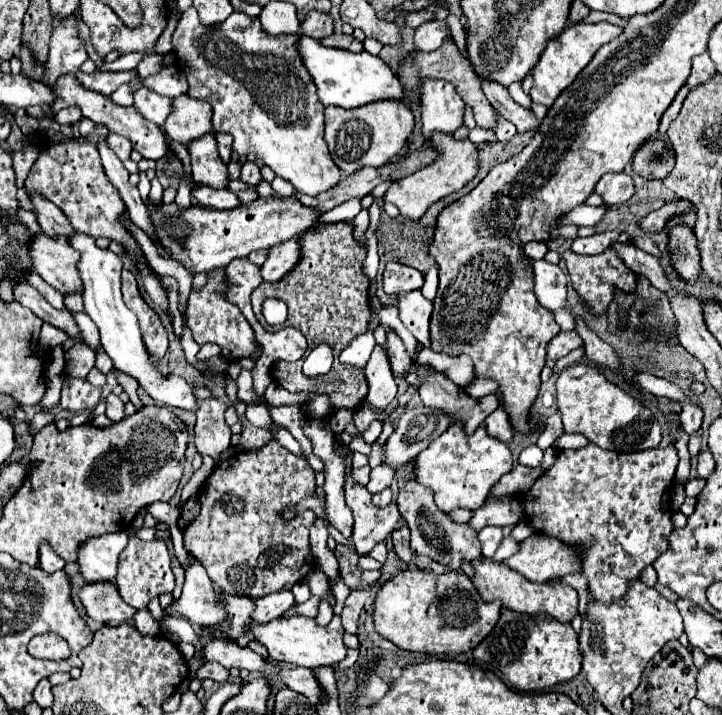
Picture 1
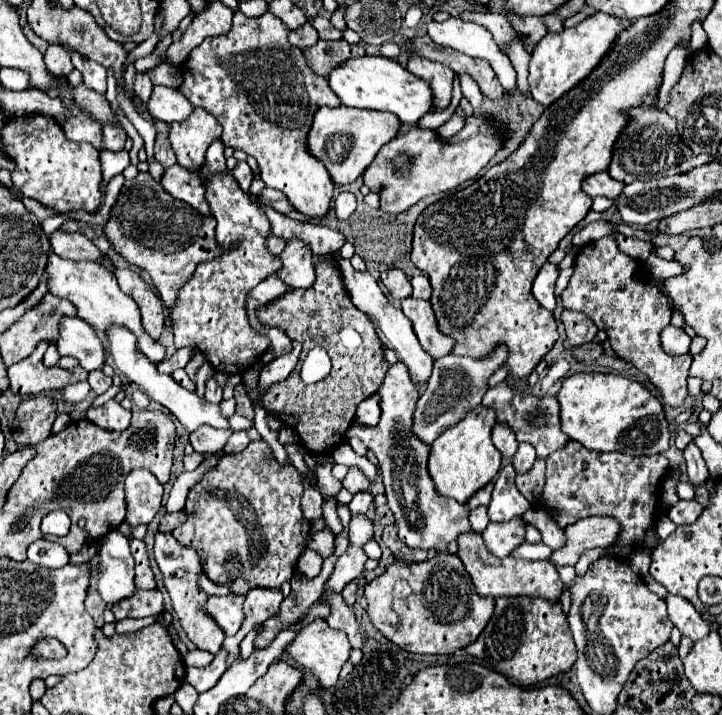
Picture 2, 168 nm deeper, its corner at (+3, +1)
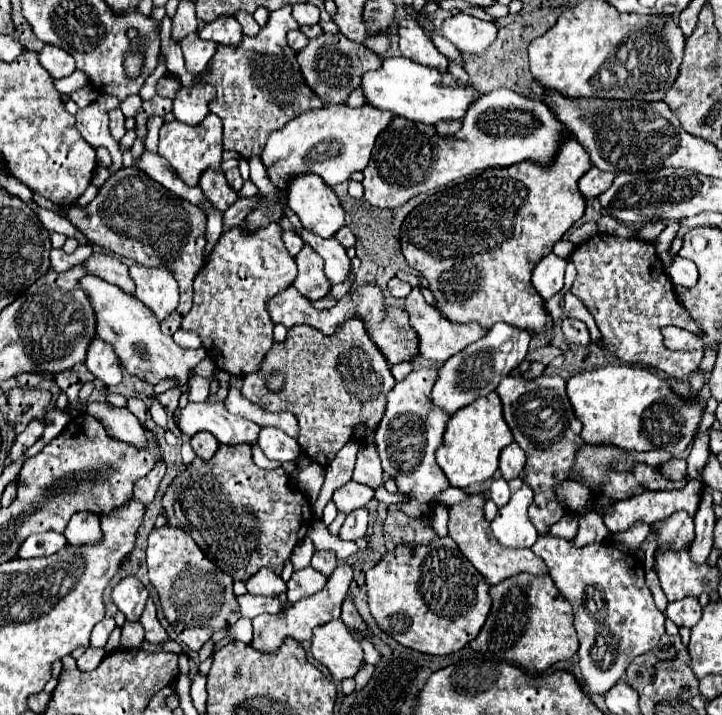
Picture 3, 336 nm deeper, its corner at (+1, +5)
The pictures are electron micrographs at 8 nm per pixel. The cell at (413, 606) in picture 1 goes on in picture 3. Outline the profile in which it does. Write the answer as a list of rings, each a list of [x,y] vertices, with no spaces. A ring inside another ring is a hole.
[[[434,537],[426,545],[398,545],[392,553],[386,553],[372,569],[366,571],[366,587],[370,613],[378,627],[400,645],[428,655],[450,655],[466,647],[478,637],[492,605],[488,595],[490,585],[460,553],[458,545],[450,537]]]

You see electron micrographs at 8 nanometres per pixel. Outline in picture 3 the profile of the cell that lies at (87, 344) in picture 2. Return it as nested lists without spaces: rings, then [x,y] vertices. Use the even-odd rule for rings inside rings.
[[[102,339],[92,341],[90,353],[84,363],[90,369],[90,373],[94,373],[94,377],[100,379],[106,387],[118,385],[122,381],[122,369],[118,355],[114,353],[114,347],[104,343]]]

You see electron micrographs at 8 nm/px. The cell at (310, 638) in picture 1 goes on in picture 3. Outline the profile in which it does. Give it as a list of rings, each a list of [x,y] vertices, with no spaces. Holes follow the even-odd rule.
[[[342,619],[330,621],[314,631],[312,655],[336,681],[354,677],[364,665],[364,651],[358,639],[346,629]]]

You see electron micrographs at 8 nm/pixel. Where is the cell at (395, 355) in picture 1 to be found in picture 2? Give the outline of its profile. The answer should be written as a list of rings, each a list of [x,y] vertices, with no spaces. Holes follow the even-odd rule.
[[[402,361],[388,367],[386,379],[378,393],[382,409],[380,423],[376,427],[360,427],[354,423],[346,431],[344,441],[360,437],[362,443],[374,451],[384,479],[388,507],[396,517],[400,541],[416,549],[446,551],[448,543],[456,541],[458,535],[472,533],[472,527],[468,523],[468,509],[458,501],[444,501],[444,497],[436,497],[436,491],[432,489],[432,479],[428,477],[426,469],[430,447],[418,441],[412,433],[412,413],[418,401],[418,385],[410,381],[406,365]]]

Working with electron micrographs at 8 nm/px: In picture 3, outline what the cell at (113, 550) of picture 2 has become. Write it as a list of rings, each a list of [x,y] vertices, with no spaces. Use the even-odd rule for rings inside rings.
[[[126,577],[114,587],[112,599],[118,605],[118,609],[124,613],[126,621],[138,621],[146,607],[148,591],[136,577]]]

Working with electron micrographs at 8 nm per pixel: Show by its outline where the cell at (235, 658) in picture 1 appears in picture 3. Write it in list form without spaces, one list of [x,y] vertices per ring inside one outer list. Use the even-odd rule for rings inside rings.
[[[168,525],[154,529],[148,537],[146,565],[150,583],[158,591],[164,617],[190,651],[200,651],[214,631],[226,629],[240,619],[240,609],[232,591],[234,579],[218,569],[184,529]]]

